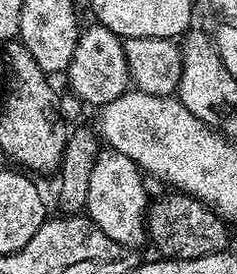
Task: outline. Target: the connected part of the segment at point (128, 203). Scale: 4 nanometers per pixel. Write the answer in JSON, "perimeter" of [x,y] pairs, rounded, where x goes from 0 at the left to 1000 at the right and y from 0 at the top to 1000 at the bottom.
{"perimeter":[[[473,544],[430,547],[401,588],[401,617],[384,617],[384,690],[367,690],[359,770],[468,880],[502,880],[502,894],[595,909],[616,898],[620,847],[612,792],[637,737],[616,712],[595,657],[603,628],[553,573],[519,573],[519,558]]]}

